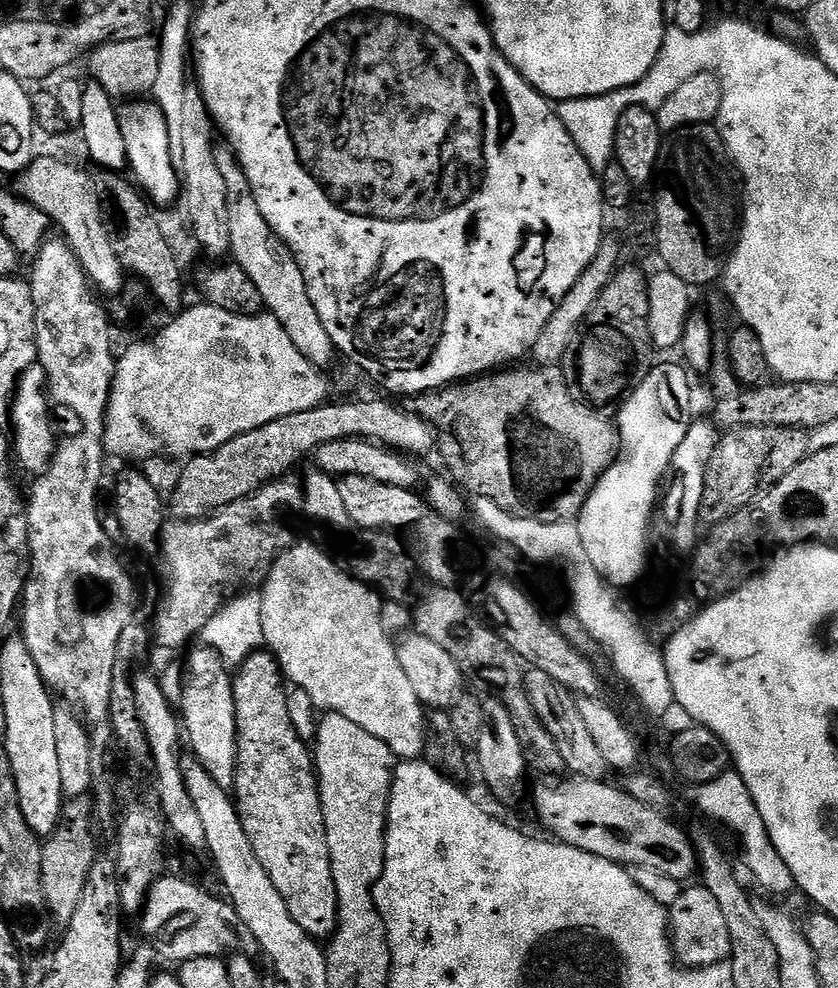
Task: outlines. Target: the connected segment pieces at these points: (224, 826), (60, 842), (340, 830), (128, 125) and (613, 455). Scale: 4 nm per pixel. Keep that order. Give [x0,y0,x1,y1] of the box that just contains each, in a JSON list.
[[180,755,306,940],[40,799,98,926],[314,712,398,844],[119,98,182,206],[411,366,621,522]]

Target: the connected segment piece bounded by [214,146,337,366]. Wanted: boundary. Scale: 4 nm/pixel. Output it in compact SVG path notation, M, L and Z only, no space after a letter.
M223 147L215 149L214 162L228 187L231 259L242 266L246 274L250 274L254 286L258 286L258 291L262 293L265 309L271 316L278 318L278 322L282 322L282 330L290 334L290 342L294 342L294 346L298 346L298 350L302 350L302 354L310 358L312 364L325 366L331 362L332 356L337 355L337 351L332 345L330 334L326 334L326 326L322 326L322 318L318 318L318 310L314 310L314 302L310 302L302 270L282 238L274 234L270 222L262 218L262 210L258 210L258 202L236 153L231 147Z

